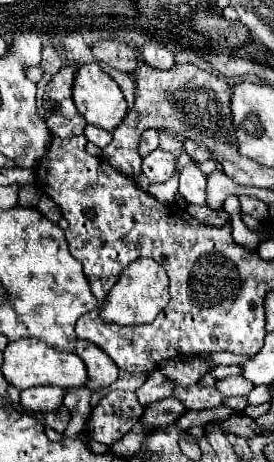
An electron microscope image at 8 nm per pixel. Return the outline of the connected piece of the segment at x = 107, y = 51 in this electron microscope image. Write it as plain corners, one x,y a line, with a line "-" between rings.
117,41
95,43
93,55
97,61
103,61
117,71
131,73
135,69
135,51
125,43
117,43

